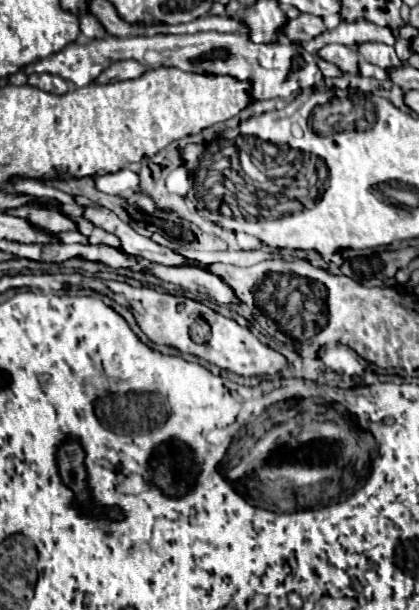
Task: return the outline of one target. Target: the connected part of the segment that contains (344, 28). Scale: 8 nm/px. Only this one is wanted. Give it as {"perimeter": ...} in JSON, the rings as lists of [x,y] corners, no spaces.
{"perimeter":[[[340,23],[336,29],[328,31],[324,35],[318,35],[316,39],[308,41],[302,47],[310,53],[316,53],[326,43],[342,43],[342,45],[348,45],[350,49],[356,51],[356,45],[364,43],[364,41],[378,41],[378,43],[392,45],[392,41],[394,41],[392,29],[378,27],[374,23],[372,25],[370,23]]]}

